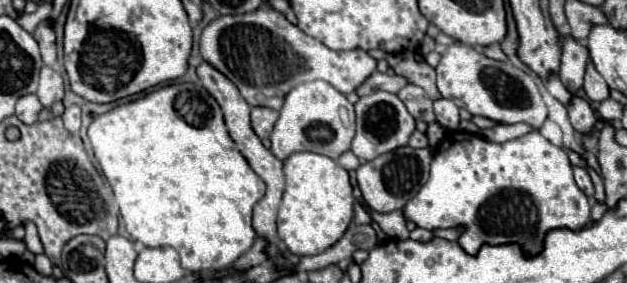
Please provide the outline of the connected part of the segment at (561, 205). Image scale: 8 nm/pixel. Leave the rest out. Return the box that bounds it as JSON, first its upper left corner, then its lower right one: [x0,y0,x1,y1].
[404,130,590,254]

